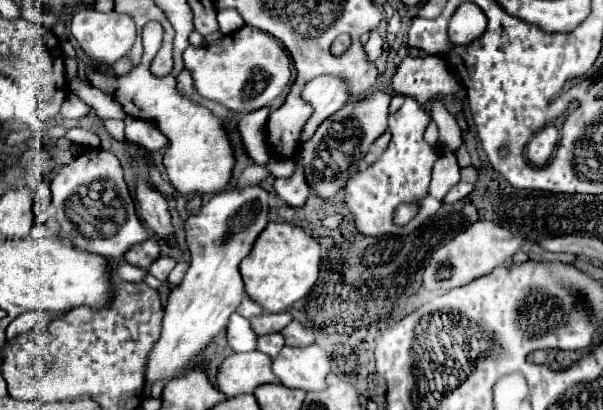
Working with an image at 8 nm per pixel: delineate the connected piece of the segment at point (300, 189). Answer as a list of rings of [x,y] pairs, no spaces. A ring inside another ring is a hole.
[[[296,166],[296,172],[292,178],[276,178],[274,190],[290,206],[304,206],[304,202],[308,200],[308,194],[310,194],[310,188],[306,186],[300,166]]]

